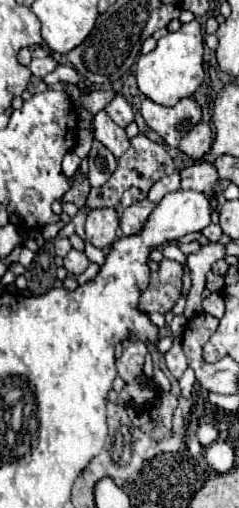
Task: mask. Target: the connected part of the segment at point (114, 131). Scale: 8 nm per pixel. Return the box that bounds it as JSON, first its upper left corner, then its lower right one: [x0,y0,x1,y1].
[94,110,130,160]

